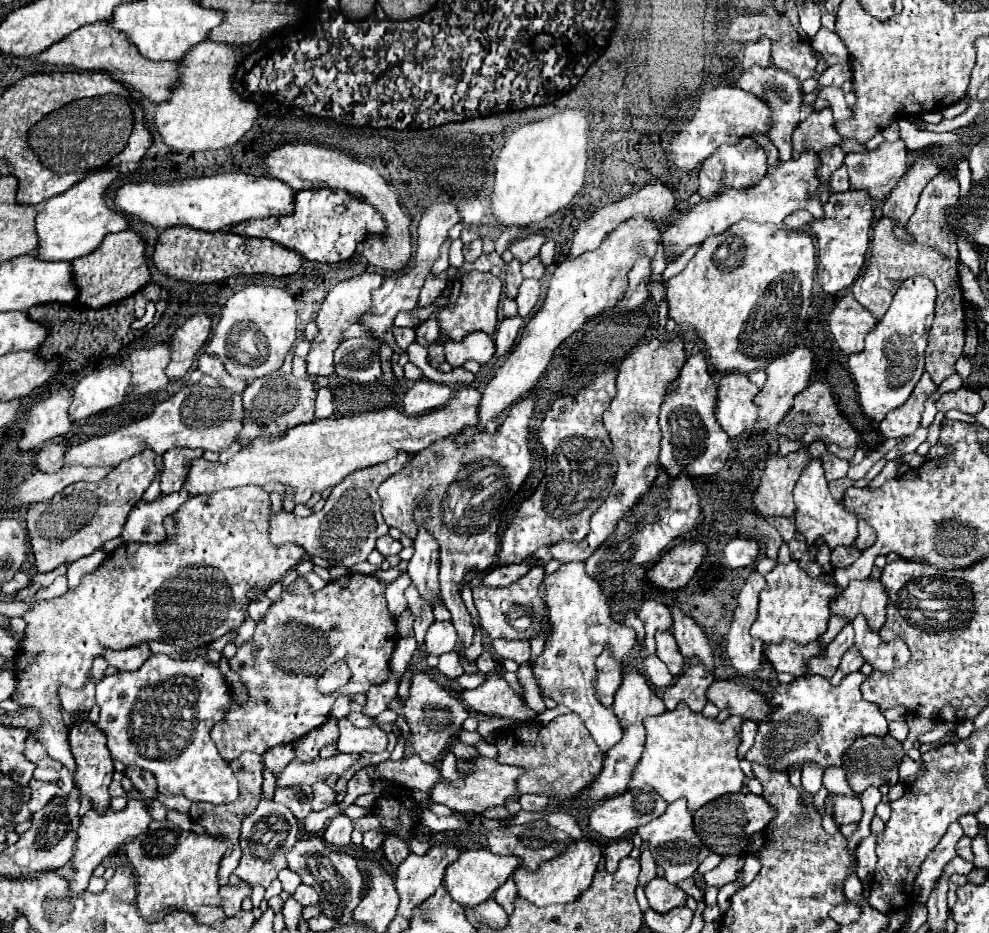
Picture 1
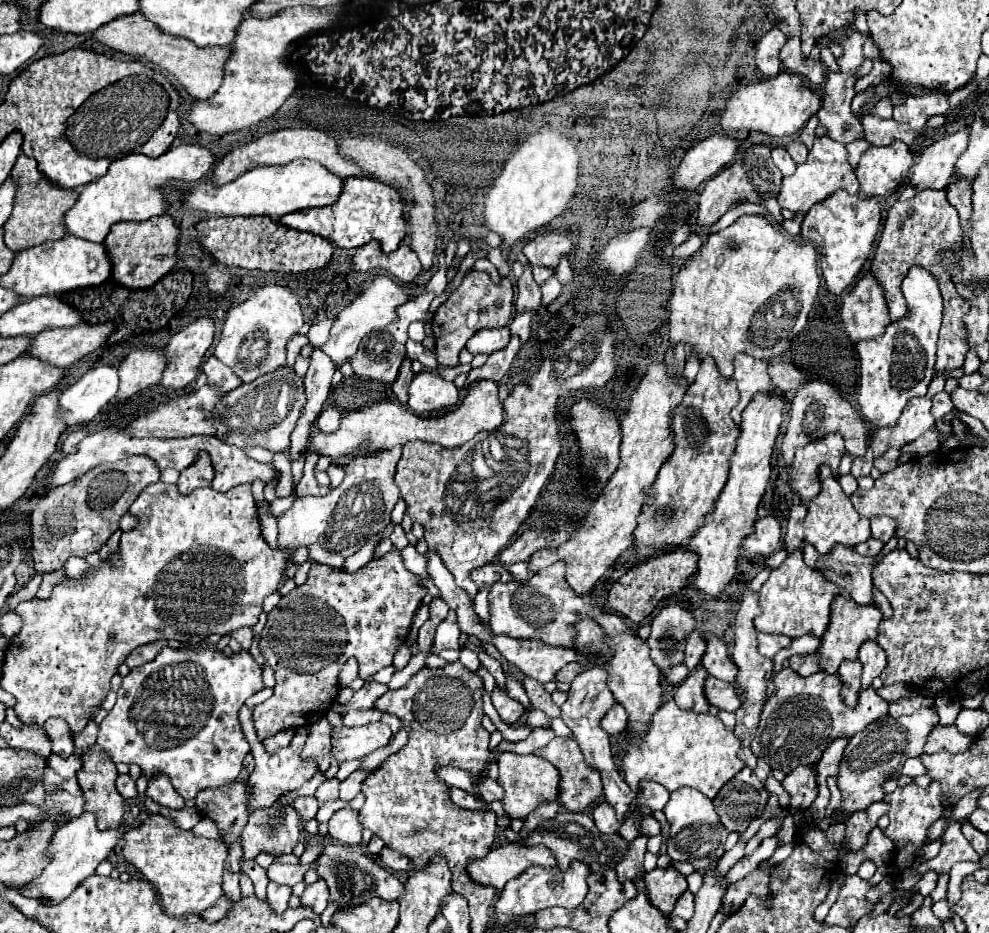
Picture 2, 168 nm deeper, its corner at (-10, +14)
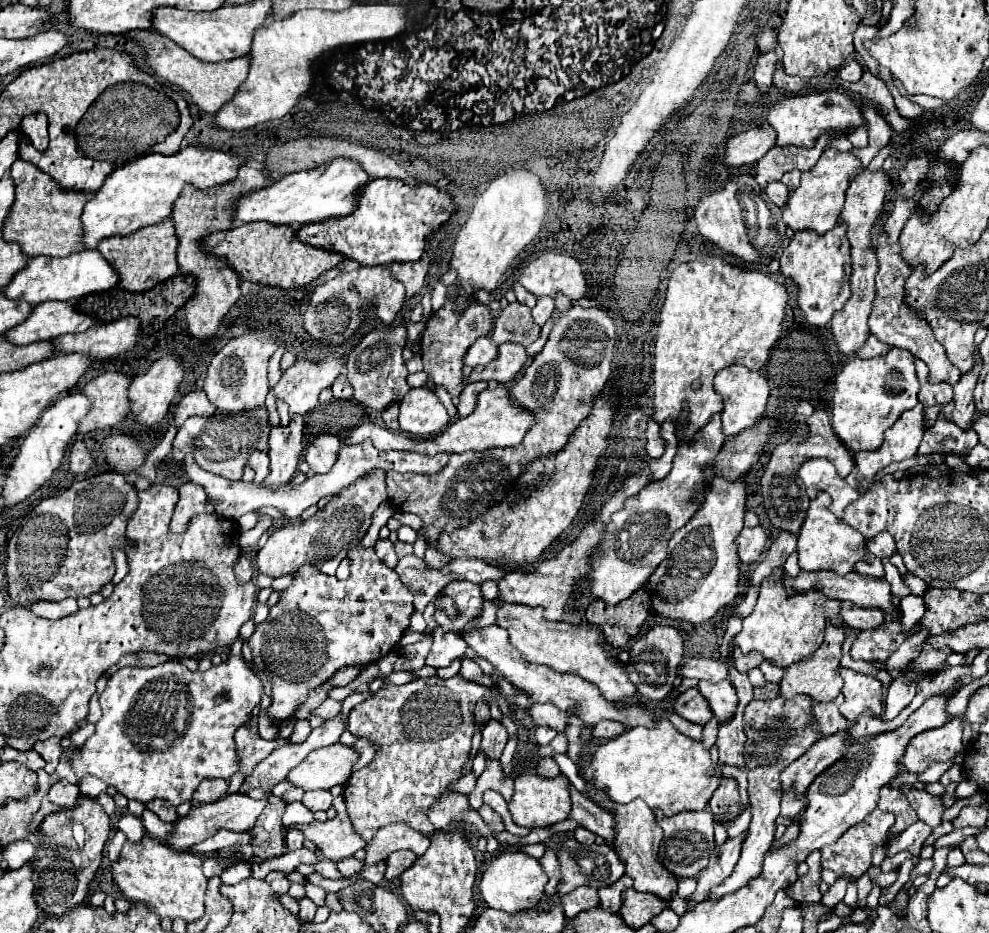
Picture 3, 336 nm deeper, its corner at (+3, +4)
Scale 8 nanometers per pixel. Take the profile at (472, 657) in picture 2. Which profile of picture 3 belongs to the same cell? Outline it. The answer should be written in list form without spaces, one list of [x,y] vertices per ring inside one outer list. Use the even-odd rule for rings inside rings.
[[[464,658],[464,660],[462,660],[460,676],[462,676],[462,678],[466,678],[466,680],[472,680],[472,682],[484,684],[484,686],[488,686],[488,688],[492,688],[492,686],[494,686],[492,676],[484,674],[484,672],[482,672],[482,668],[480,668],[474,660],[468,660],[468,658]]]

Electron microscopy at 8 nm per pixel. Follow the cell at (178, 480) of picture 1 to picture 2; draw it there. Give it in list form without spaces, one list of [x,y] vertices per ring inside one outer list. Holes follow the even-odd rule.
[[[199,452],[199,458],[191,466],[181,470],[179,480],[177,480],[177,488],[181,490],[181,494],[189,494],[195,488],[209,486],[211,478],[213,478],[213,470],[211,470],[211,462],[207,458],[207,452]]]

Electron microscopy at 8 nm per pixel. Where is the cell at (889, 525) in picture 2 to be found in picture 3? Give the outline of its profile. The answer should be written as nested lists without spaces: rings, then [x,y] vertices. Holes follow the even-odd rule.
[[[882,532],[878,534],[874,540],[868,540],[866,544],[868,552],[874,554],[876,558],[890,558],[892,554],[896,554],[896,544],[894,544],[894,538],[888,534],[888,532]]]

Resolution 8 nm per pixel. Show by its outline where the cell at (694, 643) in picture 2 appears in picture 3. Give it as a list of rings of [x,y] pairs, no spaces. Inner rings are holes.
[[[690,658],[682,666],[682,676],[708,680],[708,682],[716,684],[716,682],[722,682],[728,678],[728,670],[730,670],[730,664],[726,664],[726,662],[706,660],[706,658]]]

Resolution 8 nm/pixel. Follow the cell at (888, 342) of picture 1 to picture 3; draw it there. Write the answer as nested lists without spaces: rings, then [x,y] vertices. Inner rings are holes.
[[[894,348],[886,356],[850,360],[834,384],[832,398],[832,428],[848,450],[878,450],[884,442],[884,432],[900,418],[902,412],[918,404],[920,382],[914,370],[914,358],[906,350]]]

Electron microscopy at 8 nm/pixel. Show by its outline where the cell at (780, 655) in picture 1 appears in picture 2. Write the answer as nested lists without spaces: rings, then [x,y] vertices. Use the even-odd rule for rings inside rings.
[[[759,634],[759,652],[767,658],[773,658],[779,650],[787,648],[793,640],[783,634]]]

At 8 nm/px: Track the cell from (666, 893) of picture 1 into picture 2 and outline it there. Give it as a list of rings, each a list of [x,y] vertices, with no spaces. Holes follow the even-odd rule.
[[[673,866],[655,868],[645,874],[645,884],[649,888],[649,900],[653,906],[663,910],[667,916],[673,910],[679,896],[687,890],[687,880]]]

